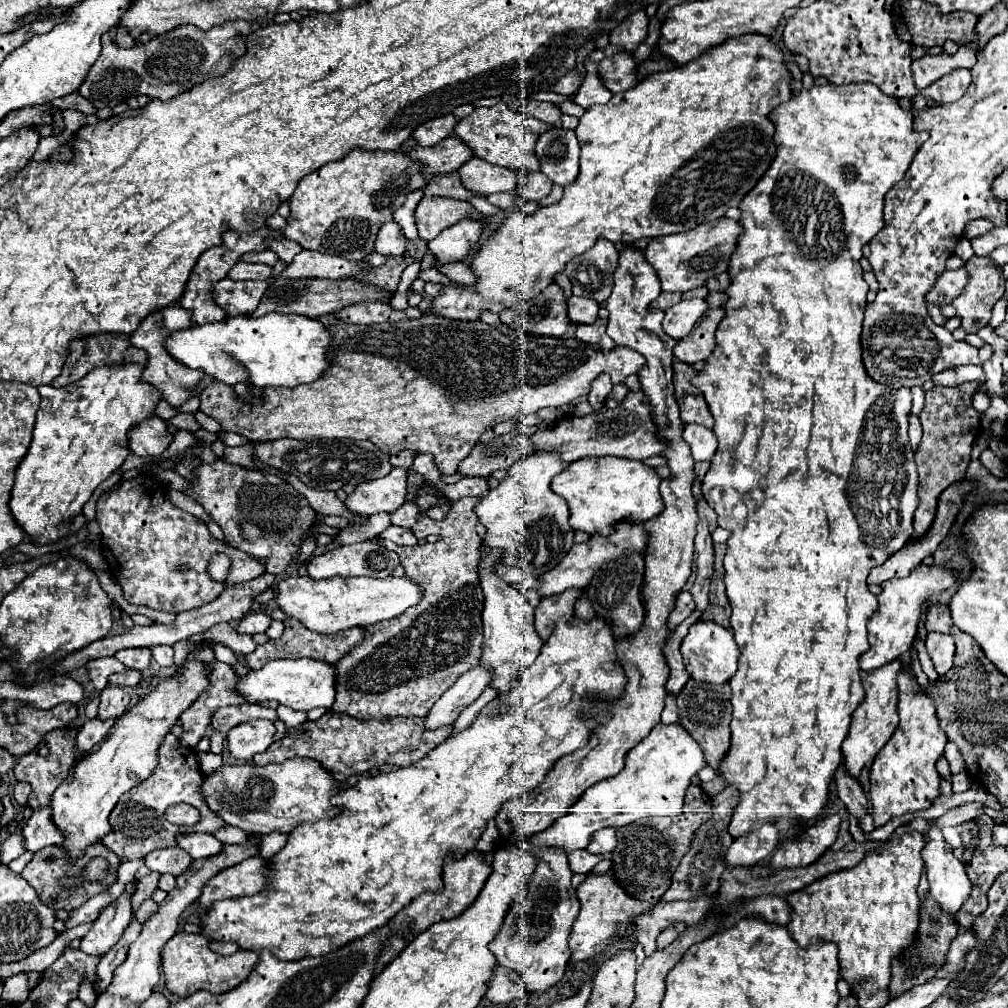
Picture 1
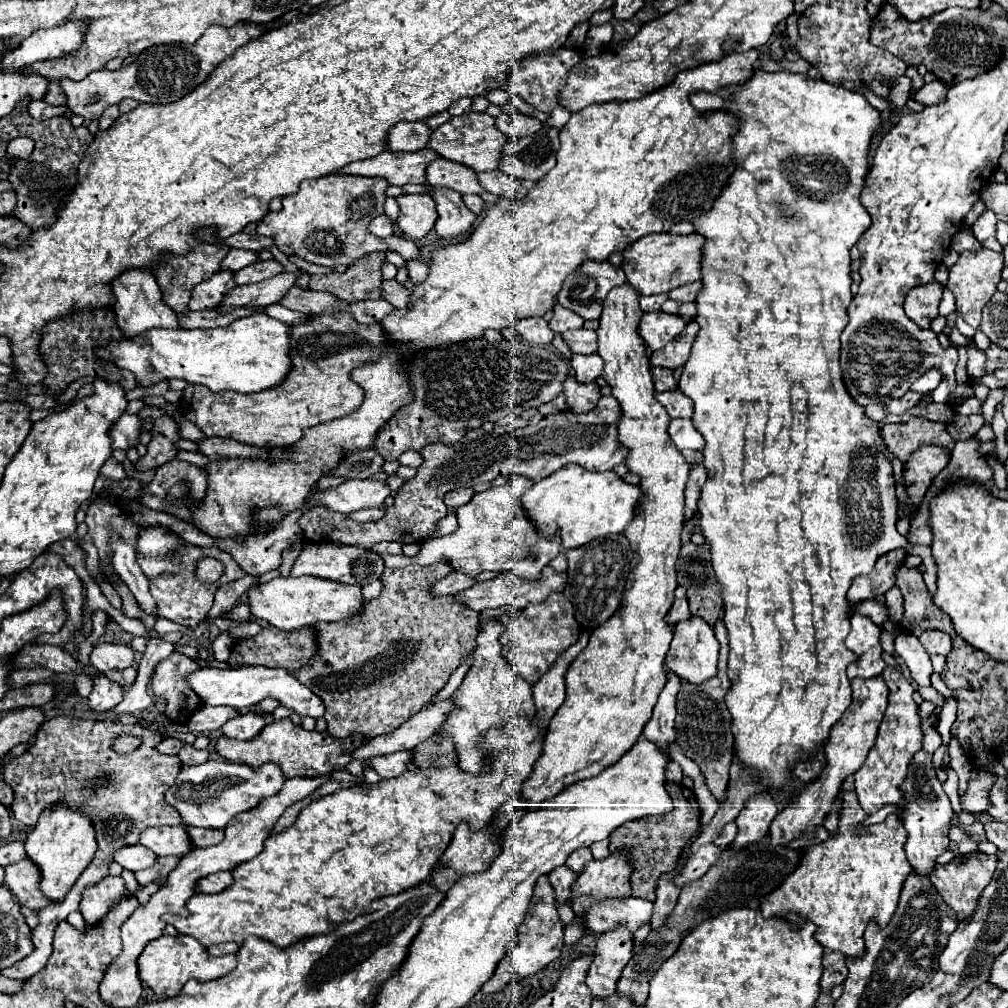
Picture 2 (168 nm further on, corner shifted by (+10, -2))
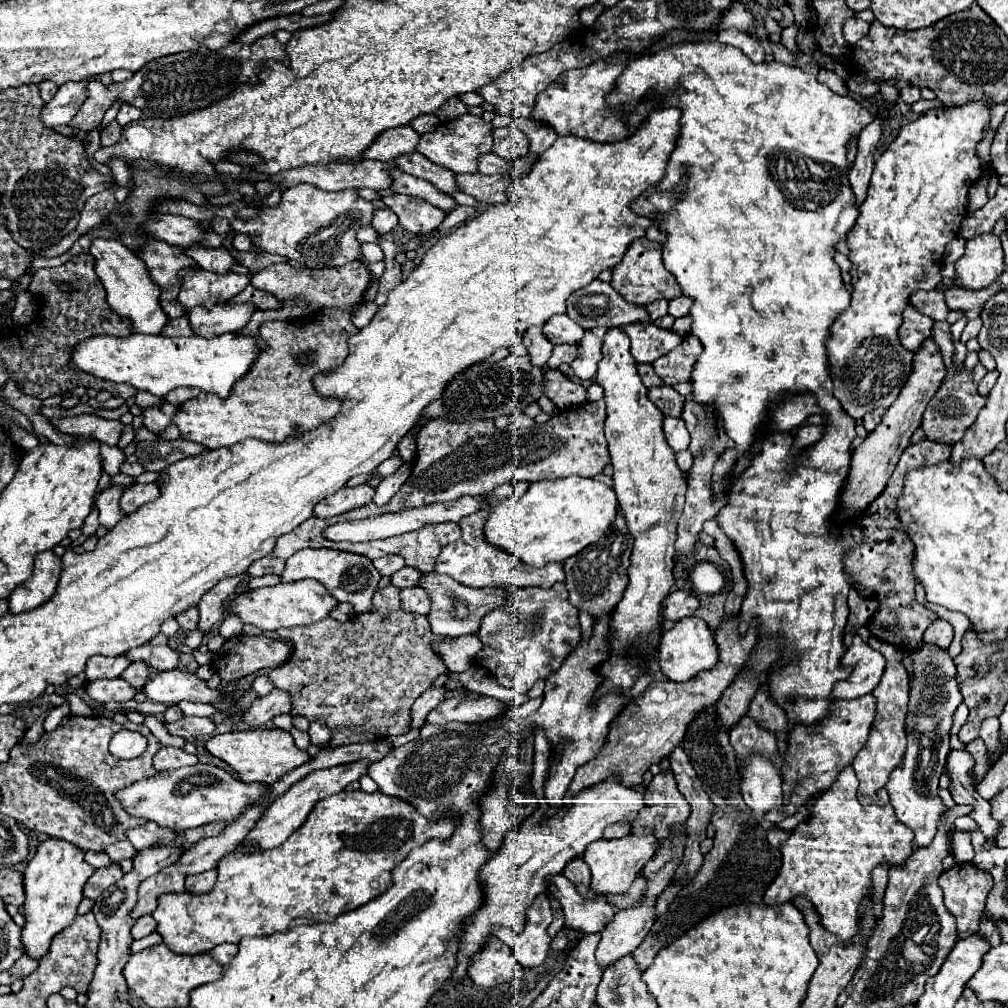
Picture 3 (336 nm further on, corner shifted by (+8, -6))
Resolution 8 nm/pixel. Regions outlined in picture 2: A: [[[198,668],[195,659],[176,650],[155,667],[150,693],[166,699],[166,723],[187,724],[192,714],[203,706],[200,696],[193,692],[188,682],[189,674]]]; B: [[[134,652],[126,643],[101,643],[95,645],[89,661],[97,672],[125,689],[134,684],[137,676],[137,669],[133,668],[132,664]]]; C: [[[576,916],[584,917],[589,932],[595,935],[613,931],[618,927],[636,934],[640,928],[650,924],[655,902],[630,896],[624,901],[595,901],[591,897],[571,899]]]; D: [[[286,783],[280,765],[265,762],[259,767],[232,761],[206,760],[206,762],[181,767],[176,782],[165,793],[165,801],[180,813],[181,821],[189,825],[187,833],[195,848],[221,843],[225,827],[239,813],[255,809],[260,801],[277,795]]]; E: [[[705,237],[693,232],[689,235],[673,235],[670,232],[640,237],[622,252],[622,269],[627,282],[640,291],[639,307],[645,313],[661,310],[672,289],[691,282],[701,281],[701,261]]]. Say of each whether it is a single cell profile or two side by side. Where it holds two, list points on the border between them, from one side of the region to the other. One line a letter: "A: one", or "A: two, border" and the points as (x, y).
A: one
B: two, border (132, 667), (130, 666), (122, 670), (110, 669), (102, 673)
C: one
D: two, border (189, 826), (206, 828), (222, 830)
E: two, border (668, 294), (658, 293), (641, 296)

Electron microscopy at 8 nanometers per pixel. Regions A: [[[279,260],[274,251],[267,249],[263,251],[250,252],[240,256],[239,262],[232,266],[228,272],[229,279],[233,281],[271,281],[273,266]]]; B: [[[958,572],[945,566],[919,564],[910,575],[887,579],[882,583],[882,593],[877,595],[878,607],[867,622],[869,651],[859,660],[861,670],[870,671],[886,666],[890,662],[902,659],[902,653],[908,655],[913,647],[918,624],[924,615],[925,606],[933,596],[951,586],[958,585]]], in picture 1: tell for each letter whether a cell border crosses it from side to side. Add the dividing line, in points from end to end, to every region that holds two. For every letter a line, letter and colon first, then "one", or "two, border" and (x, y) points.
A: two, border (239, 262), (264, 262), (272, 266)
B: one

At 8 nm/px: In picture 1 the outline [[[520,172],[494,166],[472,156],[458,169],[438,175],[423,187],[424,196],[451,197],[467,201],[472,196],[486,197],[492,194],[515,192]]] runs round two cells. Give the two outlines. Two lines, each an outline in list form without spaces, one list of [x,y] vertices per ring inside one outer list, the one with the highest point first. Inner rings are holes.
[[[472,156],[455,170],[462,185],[473,196],[486,197],[492,194],[515,192],[520,172],[494,166]]]
[[[451,171],[447,175],[438,175],[437,178],[427,182],[423,189],[424,196],[451,197],[462,201],[467,201],[473,196],[471,191],[463,187],[456,171]]]

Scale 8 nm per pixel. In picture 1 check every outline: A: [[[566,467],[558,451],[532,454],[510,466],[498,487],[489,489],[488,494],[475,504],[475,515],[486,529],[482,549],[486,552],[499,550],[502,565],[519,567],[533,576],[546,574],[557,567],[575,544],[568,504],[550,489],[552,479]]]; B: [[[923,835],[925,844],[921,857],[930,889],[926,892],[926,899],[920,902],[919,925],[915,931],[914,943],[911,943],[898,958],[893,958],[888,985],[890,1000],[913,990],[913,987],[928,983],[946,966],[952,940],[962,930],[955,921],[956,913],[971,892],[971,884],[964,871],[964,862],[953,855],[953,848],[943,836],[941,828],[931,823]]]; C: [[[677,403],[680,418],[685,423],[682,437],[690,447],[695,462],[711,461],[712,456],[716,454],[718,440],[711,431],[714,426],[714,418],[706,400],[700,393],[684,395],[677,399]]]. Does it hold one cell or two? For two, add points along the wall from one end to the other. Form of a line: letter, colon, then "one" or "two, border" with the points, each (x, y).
A: one
B: two, border (928, 894), (941, 906), (954, 916)
C: two, border (685, 424), (697, 422), (704, 424), (710, 430)

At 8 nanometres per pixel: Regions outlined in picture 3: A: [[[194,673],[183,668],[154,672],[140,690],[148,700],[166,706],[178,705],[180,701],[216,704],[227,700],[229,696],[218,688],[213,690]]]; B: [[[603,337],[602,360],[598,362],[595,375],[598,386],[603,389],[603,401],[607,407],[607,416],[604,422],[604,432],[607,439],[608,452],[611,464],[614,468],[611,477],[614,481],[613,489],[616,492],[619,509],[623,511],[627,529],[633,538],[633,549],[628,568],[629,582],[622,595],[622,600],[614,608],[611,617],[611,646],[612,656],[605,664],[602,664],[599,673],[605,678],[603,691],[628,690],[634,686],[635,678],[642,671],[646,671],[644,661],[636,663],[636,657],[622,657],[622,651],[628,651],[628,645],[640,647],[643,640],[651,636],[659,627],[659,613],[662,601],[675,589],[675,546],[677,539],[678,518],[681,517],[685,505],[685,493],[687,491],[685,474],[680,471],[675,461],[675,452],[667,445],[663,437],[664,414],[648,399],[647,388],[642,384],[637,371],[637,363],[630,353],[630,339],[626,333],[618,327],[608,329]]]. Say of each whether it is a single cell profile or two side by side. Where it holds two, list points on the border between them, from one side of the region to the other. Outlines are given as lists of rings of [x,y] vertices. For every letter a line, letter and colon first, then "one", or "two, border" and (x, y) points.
A: one
B: one

